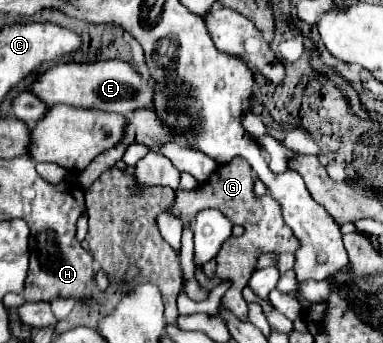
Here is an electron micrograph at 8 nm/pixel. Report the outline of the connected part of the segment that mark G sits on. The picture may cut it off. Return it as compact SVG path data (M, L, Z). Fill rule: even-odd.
M235 157L231 163L227 165L219 165L217 171L195 191L177 191L177 201L171 209L173 215L177 215L183 225L189 225L193 221L193 215L205 207L215 207L219 209L231 223L239 223L245 227L243 235L231 236L225 245L221 247L221 251L217 253L217 275L219 277L229 277L231 279L231 287L229 291L223 295L223 305L239 319L239 321L247 321L247 301L241 297L243 287L247 285L251 273L255 271L257 259L261 253L291 253L295 255L297 249L301 247L299 239L293 235L293 231L285 225L283 221L283 213L281 207L275 199L271 199L269 195L257 197L255 195L255 175L251 165L241 159Z

